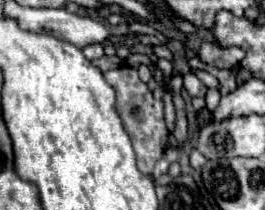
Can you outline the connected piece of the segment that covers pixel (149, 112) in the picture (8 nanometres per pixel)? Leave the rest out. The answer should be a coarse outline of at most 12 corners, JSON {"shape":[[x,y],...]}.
{"shape":[[131,66],[103,72],[117,114],[151,176],[167,144],[163,100]]}

